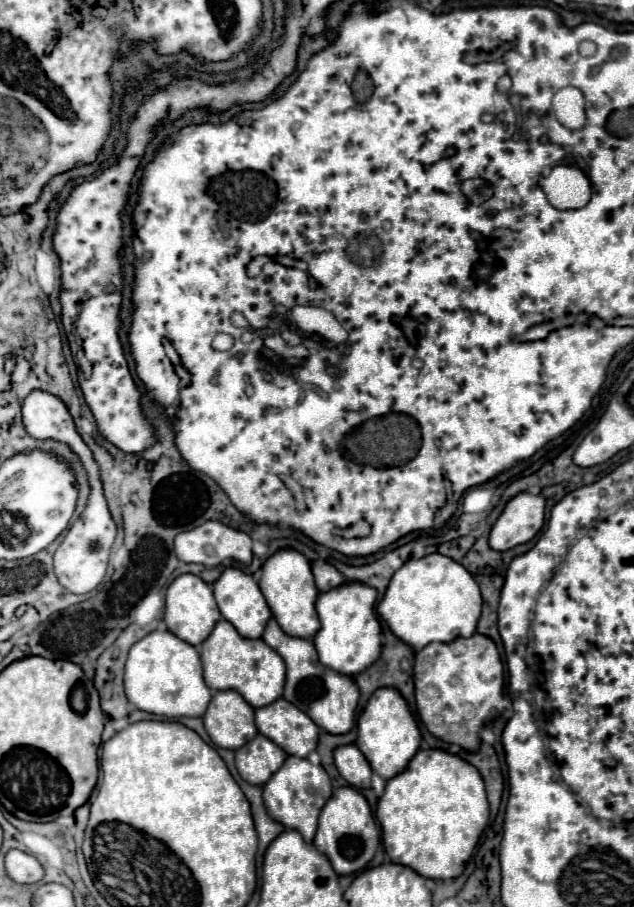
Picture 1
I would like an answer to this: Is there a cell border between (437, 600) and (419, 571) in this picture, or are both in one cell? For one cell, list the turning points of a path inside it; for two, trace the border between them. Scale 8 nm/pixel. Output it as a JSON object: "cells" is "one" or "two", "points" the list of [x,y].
{"cells":"one","points":[[422,588]]}

